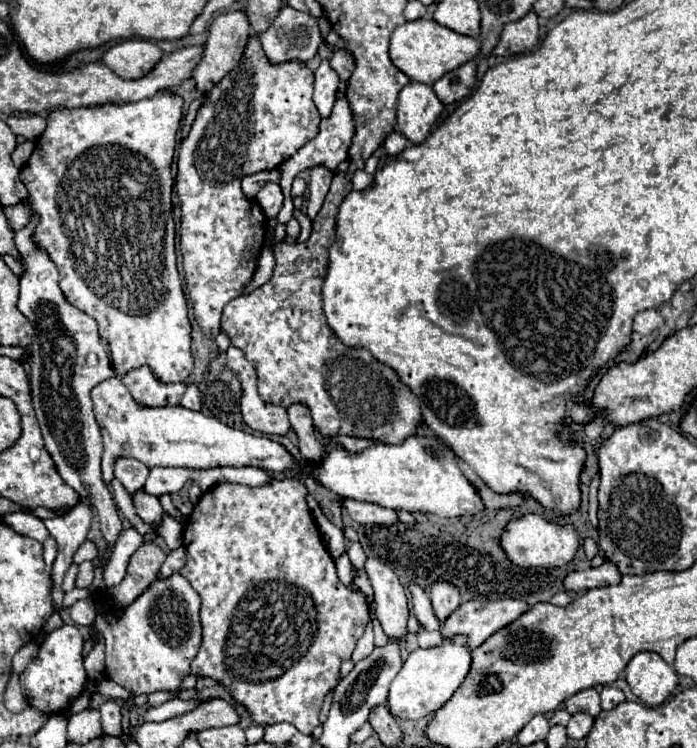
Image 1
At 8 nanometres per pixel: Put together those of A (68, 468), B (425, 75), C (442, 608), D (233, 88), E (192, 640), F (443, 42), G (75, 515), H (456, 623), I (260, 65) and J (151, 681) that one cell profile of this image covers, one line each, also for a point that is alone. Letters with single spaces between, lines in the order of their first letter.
A
B F
C
D I
E J
G
H

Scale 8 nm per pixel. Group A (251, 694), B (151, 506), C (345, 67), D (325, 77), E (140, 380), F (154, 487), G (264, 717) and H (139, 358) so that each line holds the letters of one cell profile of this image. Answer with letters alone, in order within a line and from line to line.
A G
B
C
D
E
F
H

